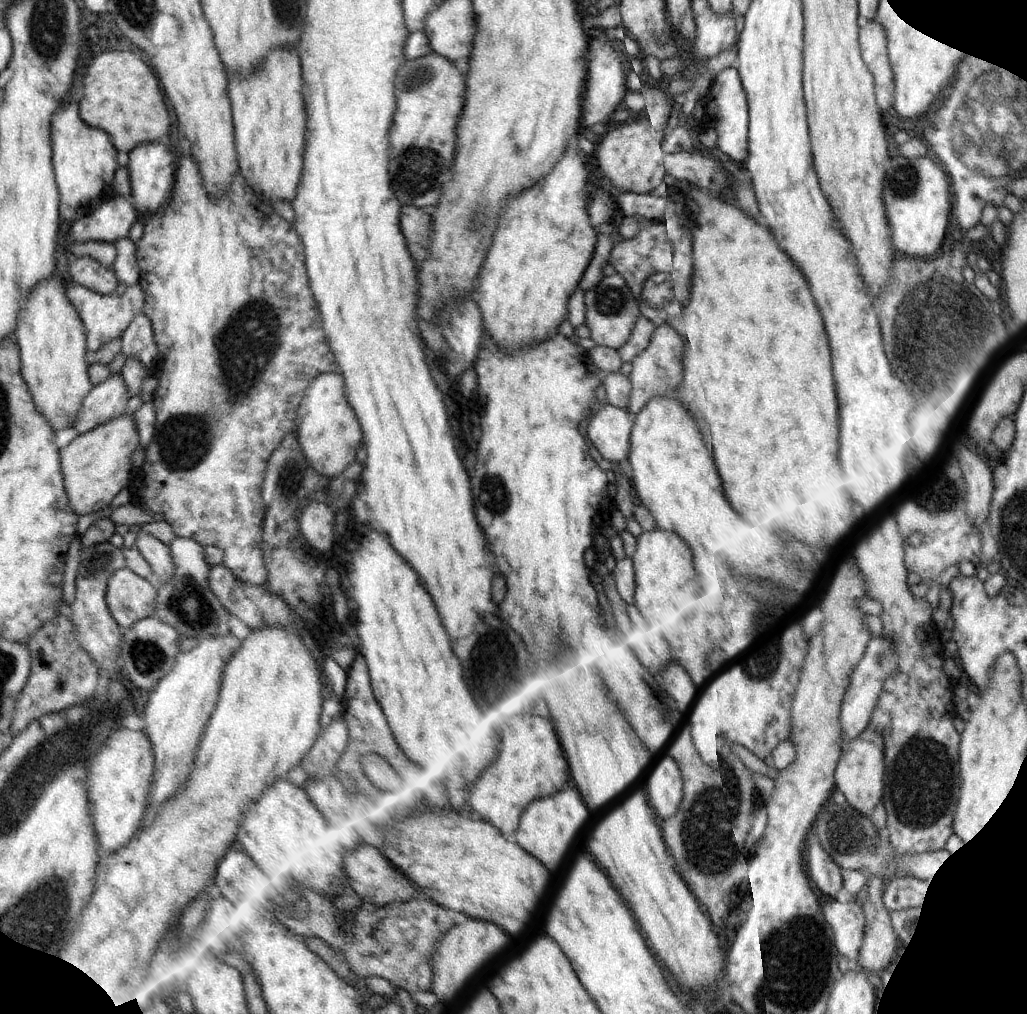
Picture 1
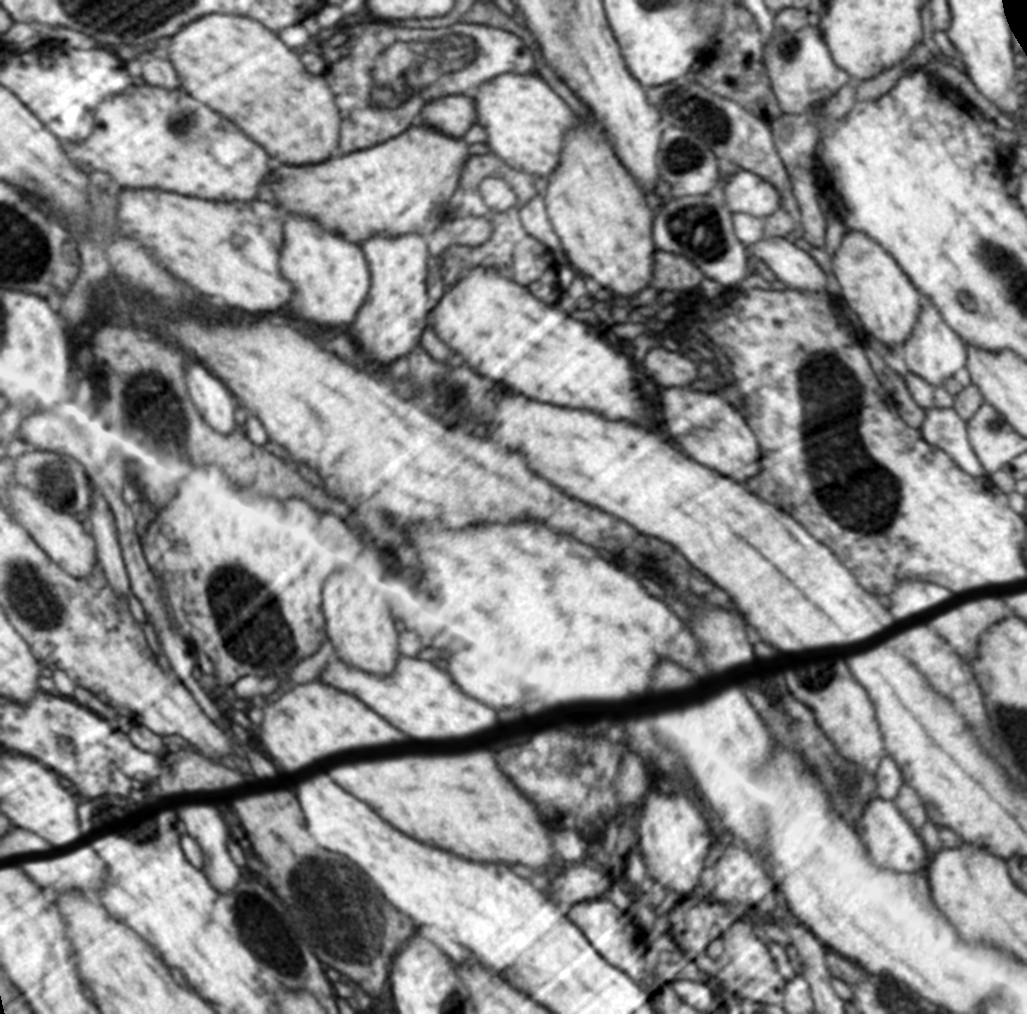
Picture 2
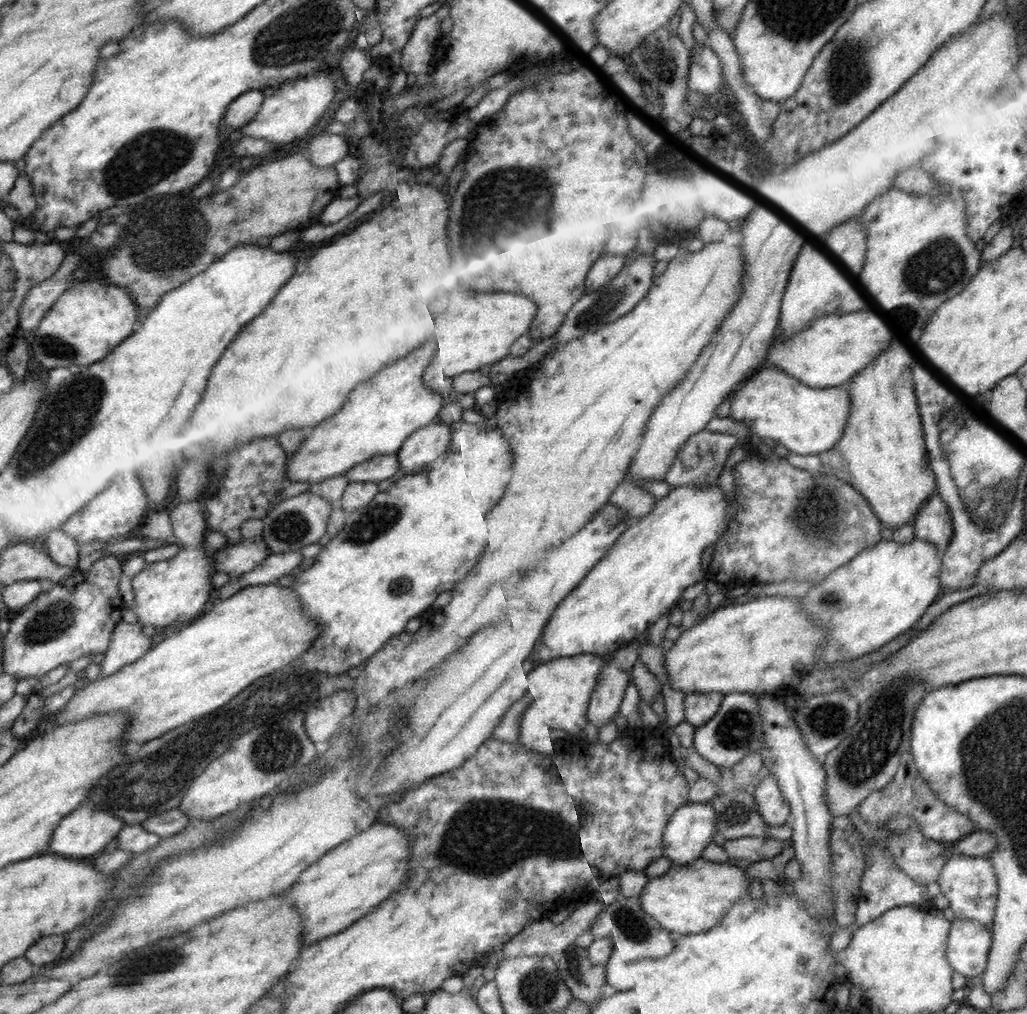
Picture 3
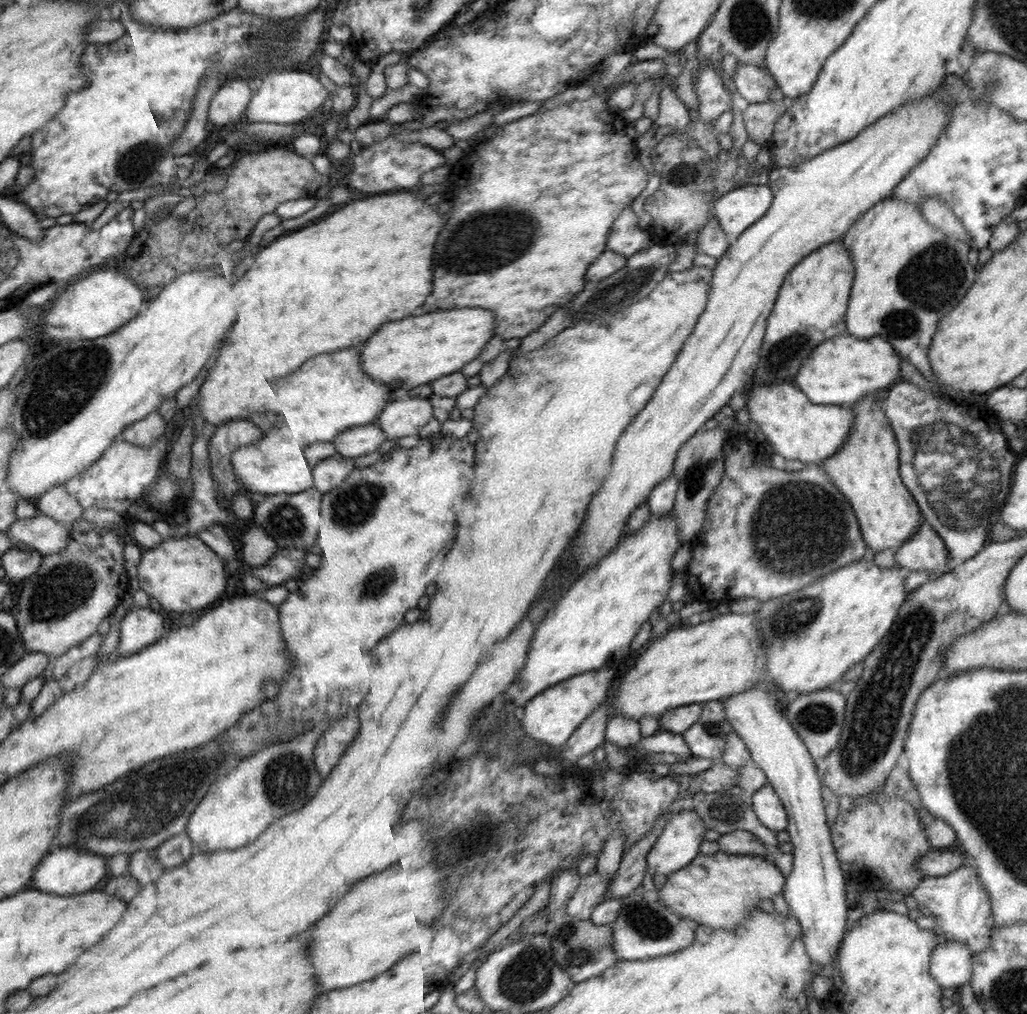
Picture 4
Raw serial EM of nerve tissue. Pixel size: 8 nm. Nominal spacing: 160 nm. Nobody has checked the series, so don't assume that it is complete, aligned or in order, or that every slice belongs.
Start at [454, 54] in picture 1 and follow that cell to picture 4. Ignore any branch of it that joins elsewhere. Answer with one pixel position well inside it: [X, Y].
[65, 872]

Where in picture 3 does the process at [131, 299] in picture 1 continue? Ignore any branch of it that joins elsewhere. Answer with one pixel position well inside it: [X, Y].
[528, 987]

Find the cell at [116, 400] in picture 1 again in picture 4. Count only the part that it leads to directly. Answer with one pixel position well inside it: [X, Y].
[643, 930]

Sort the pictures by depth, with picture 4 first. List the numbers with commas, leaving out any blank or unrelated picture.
4, 3, 2, 1

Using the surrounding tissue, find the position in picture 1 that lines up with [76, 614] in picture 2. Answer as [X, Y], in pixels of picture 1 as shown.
[902, 744]

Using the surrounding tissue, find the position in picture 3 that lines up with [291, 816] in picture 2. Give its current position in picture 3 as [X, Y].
[262, 221]

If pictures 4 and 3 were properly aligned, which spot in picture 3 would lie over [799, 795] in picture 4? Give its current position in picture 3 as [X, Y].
[810, 796]

